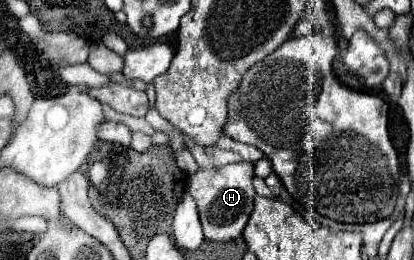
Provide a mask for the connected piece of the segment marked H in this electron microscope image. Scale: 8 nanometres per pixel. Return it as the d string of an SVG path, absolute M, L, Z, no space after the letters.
M240 161L240 163L230 163L218 169L198 169L190 179L188 179L188 193L194 197L198 205L198 215L200 223L204 229L204 237L214 243L222 241L232 241L242 235L248 217L254 209L254 187L252 187L252 177L254 177L254 163L252 161Z

